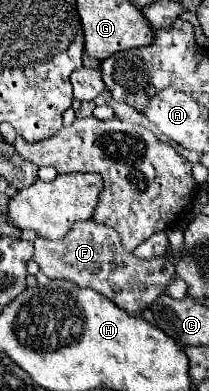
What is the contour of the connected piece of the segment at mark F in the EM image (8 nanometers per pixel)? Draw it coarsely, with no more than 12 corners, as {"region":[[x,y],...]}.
{"region":[[76,222],[34,242],[52,280],[92,288],[142,316],[176,280],[168,258],[136,258],[110,226]]}

